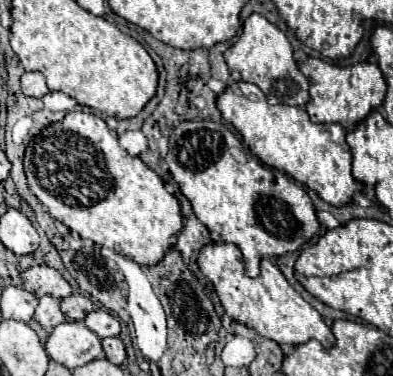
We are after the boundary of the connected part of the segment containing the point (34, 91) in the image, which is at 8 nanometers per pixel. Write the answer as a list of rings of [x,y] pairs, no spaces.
[[[23,73],[23,77],[21,77],[21,89],[23,89],[25,95],[37,97],[37,99],[43,99],[45,95],[51,93],[47,89],[43,73]]]

